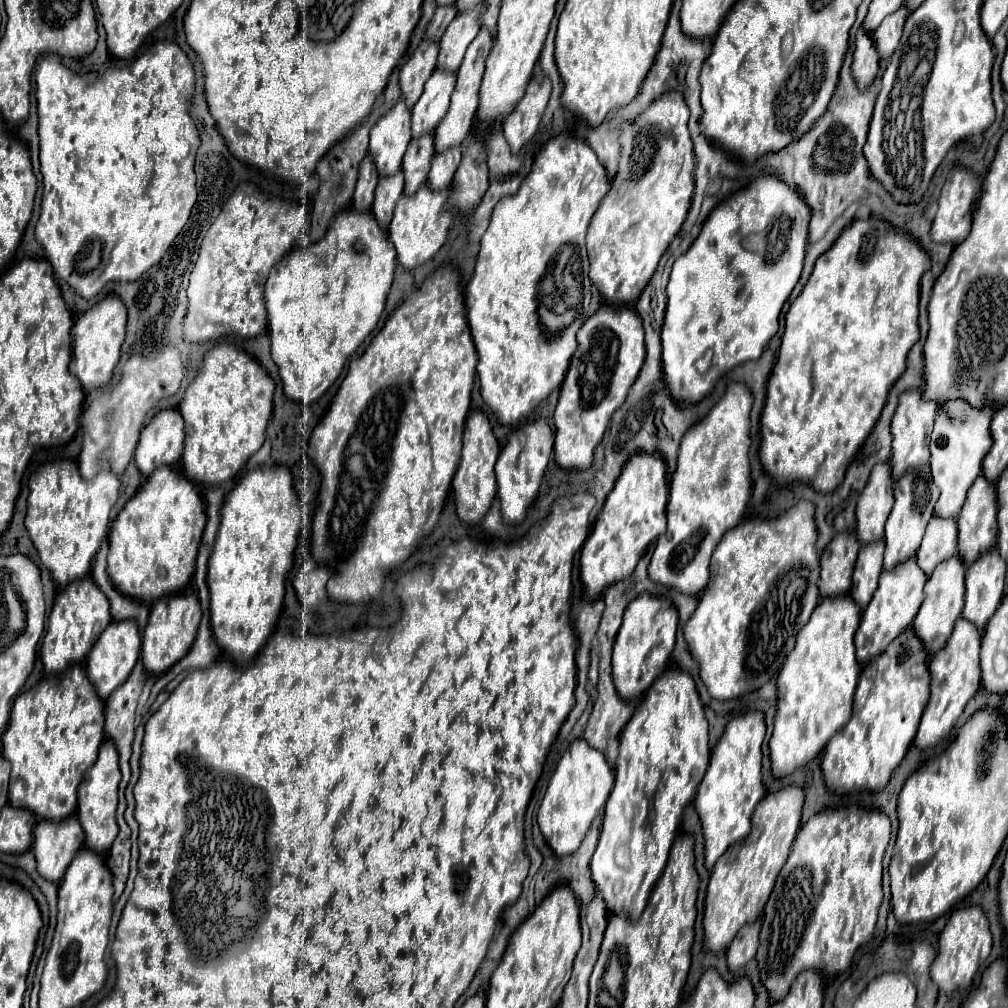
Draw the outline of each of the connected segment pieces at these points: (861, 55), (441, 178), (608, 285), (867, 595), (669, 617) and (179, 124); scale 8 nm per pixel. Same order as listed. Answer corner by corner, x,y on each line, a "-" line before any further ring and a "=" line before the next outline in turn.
861,28
855,40
855,54
853,54
853,78
859,88
869,88
879,72
879,56
875,50
875,42
869,32
=
453,146
447,148
441,154
435,154
431,170
429,170
429,178
427,178
427,186
431,190
445,190
451,180
453,180
453,172
457,170
457,164
461,162
461,148
=
667,92
663,96
659,96
657,100
653,100
653,104
637,118
637,126
623,126
621,134
619,134
619,140
621,140
621,162
619,162
619,172
611,184
611,190
607,192
605,200
601,202
601,208
595,212
591,224
589,224
589,230
587,230
587,252
589,252
589,276
591,276
591,282
599,288
601,296
605,302
609,304
623,304
623,306
631,306
639,300
643,288
647,286
647,282
651,280
651,276
655,274
657,270
657,264
661,260
661,256
665,254
667,246
671,244
671,240
677,236
683,220
687,218
687,212
689,212
689,206
691,206
691,194
693,194
693,188
695,188
695,178
691,176
691,172
695,170
695,154
691,156
693,152
693,144
691,144
691,136
689,136
689,128
687,128
687,120
689,120
689,108
683,100
681,94
677,92
=
883,540
877,544
865,544
861,546
861,552
857,556
855,568
853,568
853,588
849,596
853,596
855,604
865,610
869,600
873,598
873,592
877,590
879,574
883,570
=
637,596
625,610
613,648
613,684
623,700
639,700
649,684
667,668
677,632
677,610
663,598
=
159,42
131,66
101,76
79,76
45,58
37,66
35,86
43,174
37,242
45,248
55,274
83,298
93,298
107,282
135,282
165,256
197,200
193,164
199,132
189,114
193,66
187,54
175,42

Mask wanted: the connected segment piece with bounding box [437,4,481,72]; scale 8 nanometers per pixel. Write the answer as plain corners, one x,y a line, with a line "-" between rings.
481,4
473,12
465,12
465,16
457,16
457,20
453,20
447,26
439,42
439,56
437,56
439,70
445,70
445,72
459,70
459,64
463,62
467,46
473,42
473,38
479,32
477,12
481,12

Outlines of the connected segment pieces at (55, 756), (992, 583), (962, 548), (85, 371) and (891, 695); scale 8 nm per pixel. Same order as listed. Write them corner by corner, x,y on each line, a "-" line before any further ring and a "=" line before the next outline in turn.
75,664
59,678
45,678
33,690
19,694
13,704
11,722
3,734
3,758
11,764
9,804
13,808
25,808
37,818
51,822
73,816
77,810
77,784
83,780
85,770
93,766
93,760
97,760
97,752
103,742
103,724
103,702
93,692
81,664
=
993,548
989,556
981,556
965,574
965,608
963,618
983,630
1003,598
1007,564
=
977,476
957,516
959,556
965,564
975,562
997,542
997,496
985,476
=
107,296
91,310
75,318
71,338
73,338
73,354
69,370
79,378
85,390
93,390
105,386
111,376
113,368
121,356
121,344
125,340
125,324
127,324
127,308
117,296
=
907,628
881,656
877,656
877,660
871,660
863,668
853,700
853,716
827,742
823,752
821,770
827,788
837,794
853,790
883,790
889,784
893,770
913,744
927,700
927,654
915,632

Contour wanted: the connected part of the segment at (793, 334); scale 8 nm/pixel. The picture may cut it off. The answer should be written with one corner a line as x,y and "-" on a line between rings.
871,216
867,220
851,222
841,232
837,242
817,258
817,264
815,264
815,270
813,270
809,282
805,284
801,294
791,302
791,308
785,316
785,334
783,334
783,342
781,342
773,372
767,382
767,400
765,400
765,406
761,412
759,458
761,458
763,470
767,472
767,476
775,484
781,486
781,484
791,484
791,482
803,482
803,484
813,486
819,492
833,492
843,482
849,462
853,460
857,450
863,446
863,442
871,434
875,422
879,420
879,414
887,402
887,394
889,394
891,386
901,376
901,372
905,372
905,368
907,368
907,352
919,340
919,326
917,326
919,282
921,282
921,276
927,272
927,268
929,268
929,254
909,234
899,234
889,222
875,218
875,216

